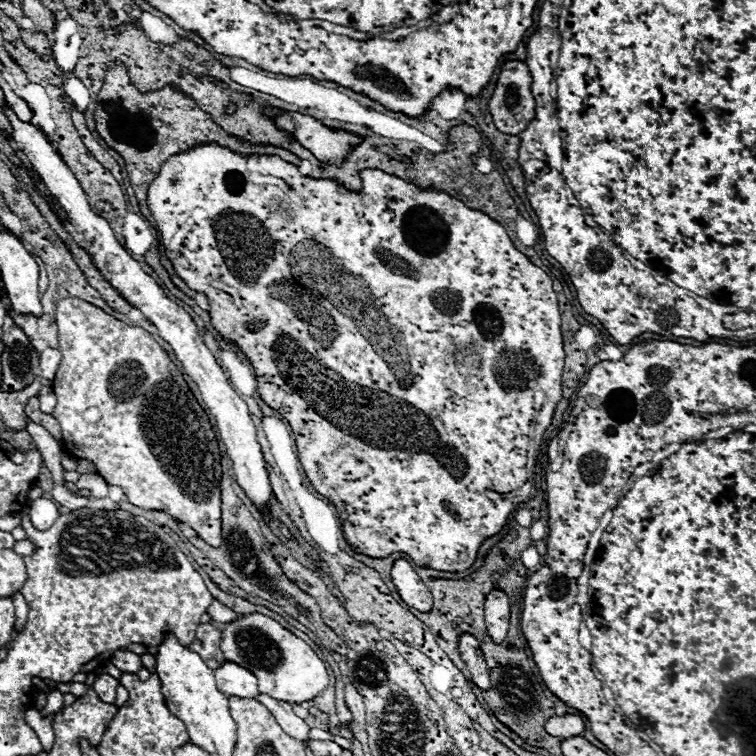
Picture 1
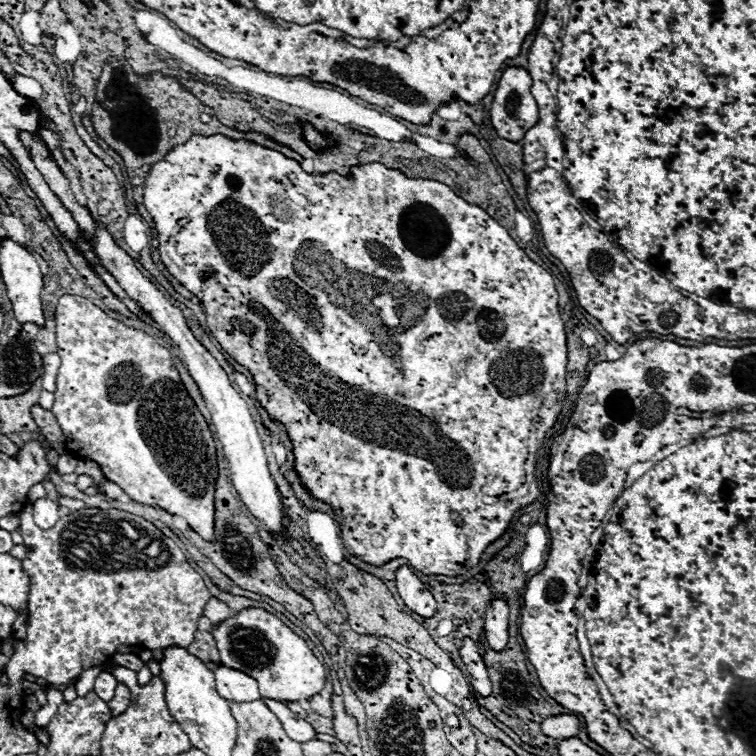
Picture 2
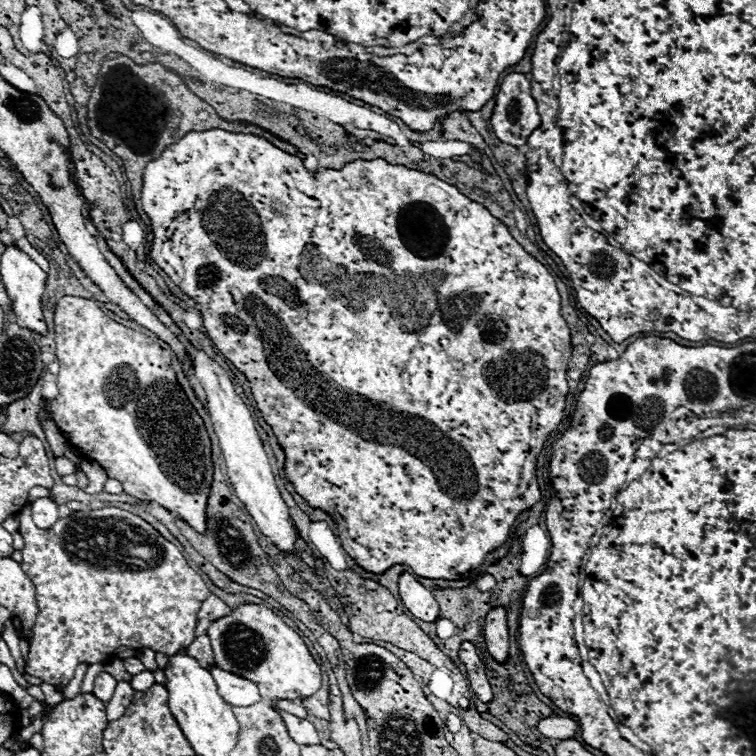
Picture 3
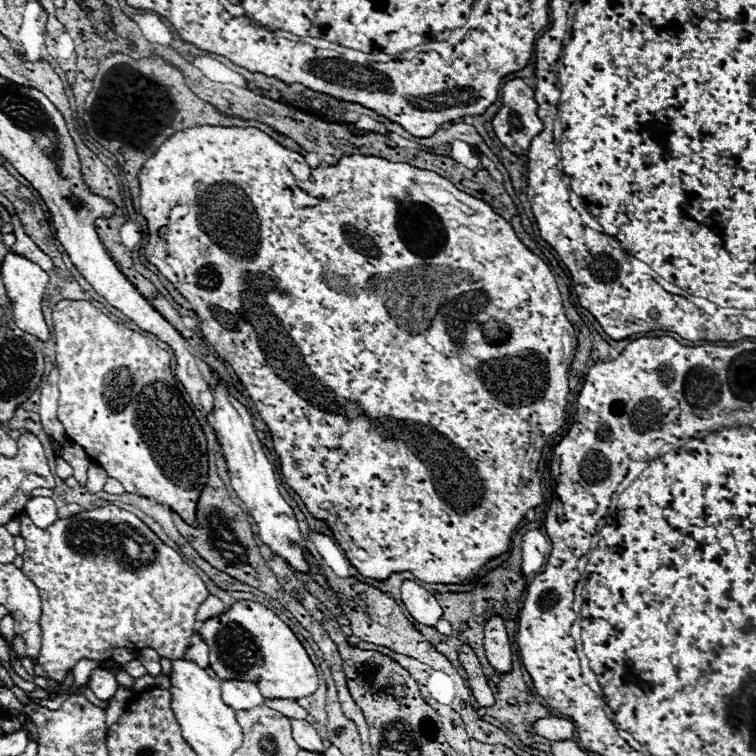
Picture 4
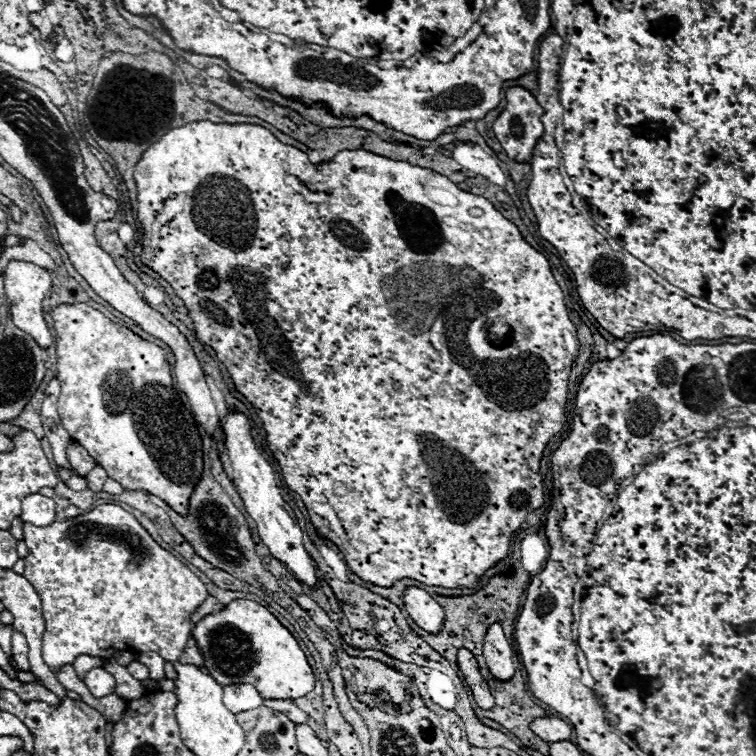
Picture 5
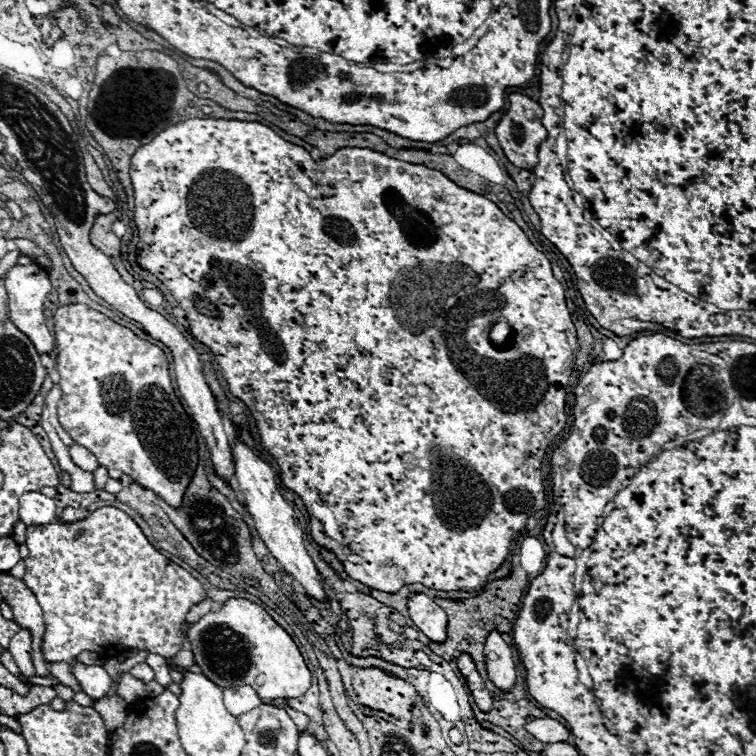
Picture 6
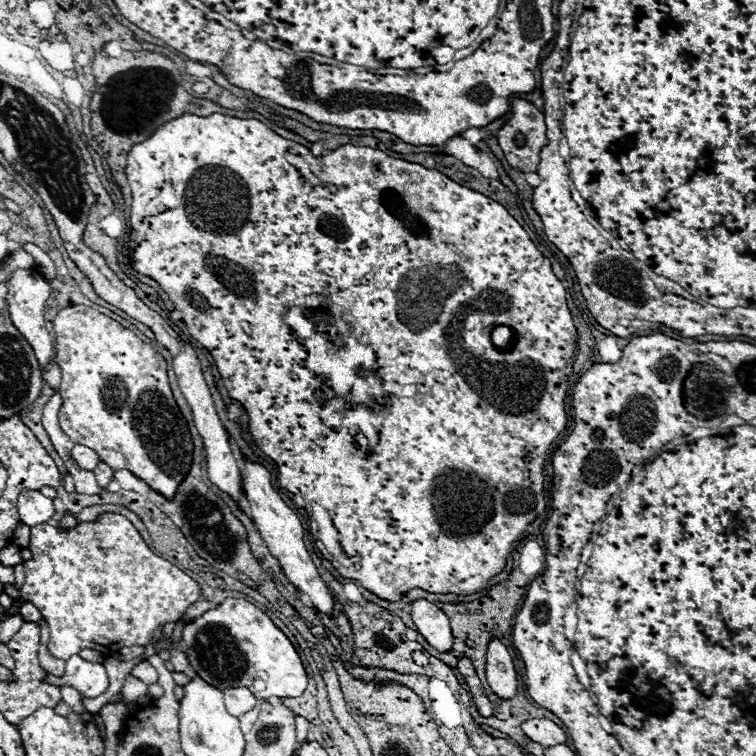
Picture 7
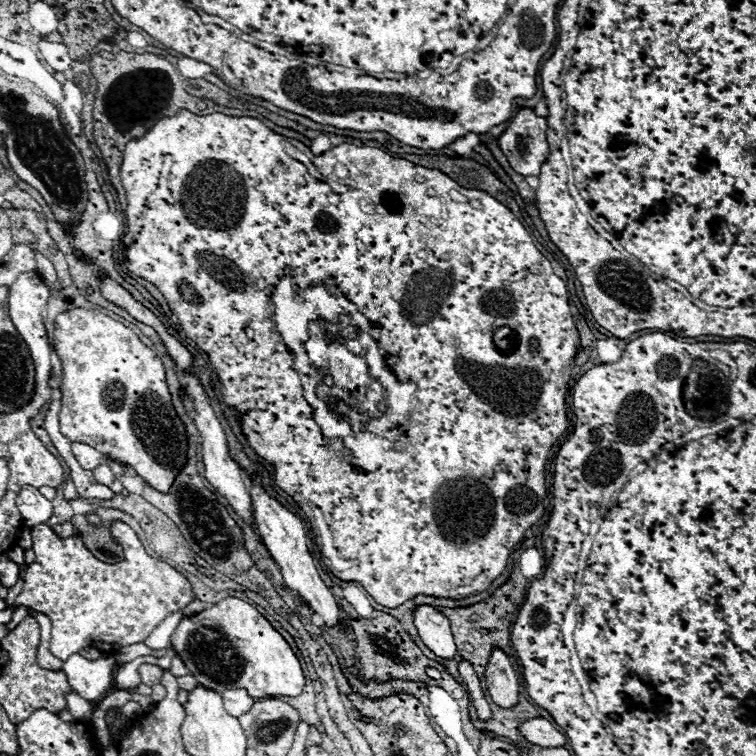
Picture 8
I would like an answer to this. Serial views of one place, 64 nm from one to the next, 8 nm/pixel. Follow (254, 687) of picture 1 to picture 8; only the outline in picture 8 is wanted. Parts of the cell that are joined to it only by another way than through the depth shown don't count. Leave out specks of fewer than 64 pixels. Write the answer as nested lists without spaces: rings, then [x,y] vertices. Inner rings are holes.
[[[234,688],[234,690],[226,690],[222,692],[222,700],[224,700],[224,708],[230,712],[230,716],[242,716],[244,712],[248,712],[254,704],[254,698],[244,690],[244,688]]]

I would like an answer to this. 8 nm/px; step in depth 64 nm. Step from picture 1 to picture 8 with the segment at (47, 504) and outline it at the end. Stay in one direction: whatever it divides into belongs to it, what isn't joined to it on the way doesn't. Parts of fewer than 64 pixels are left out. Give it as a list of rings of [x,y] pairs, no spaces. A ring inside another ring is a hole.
[[[22,488],[20,496],[16,498],[18,512],[22,516],[24,526],[36,526],[36,524],[46,524],[52,516],[52,502],[40,494],[36,488]]]

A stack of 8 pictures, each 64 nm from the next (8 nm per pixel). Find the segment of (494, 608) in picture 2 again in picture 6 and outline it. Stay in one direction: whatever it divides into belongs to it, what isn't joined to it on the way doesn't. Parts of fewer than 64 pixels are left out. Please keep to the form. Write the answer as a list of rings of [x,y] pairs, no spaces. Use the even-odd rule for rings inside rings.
[[[492,630],[484,642],[484,656],[486,656],[486,668],[490,680],[502,688],[512,688],[516,680],[516,666],[512,660],[512,648],[504,642],[500,632]]]

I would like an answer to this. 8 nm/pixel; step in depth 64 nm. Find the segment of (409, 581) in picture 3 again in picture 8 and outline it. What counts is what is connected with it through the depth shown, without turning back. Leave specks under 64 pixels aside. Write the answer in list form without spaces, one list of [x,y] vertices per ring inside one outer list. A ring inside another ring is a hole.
[[[422,604],[414,610],[414,624],[422,642],[442,658],[454,658],[456,644],[452,638],[448,618],[434,606]]]

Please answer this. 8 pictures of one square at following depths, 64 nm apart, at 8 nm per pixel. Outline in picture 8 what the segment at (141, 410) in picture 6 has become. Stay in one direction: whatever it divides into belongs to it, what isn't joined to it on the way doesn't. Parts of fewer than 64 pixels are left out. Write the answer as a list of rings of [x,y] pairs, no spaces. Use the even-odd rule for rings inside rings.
[[[74,308],[56,316],[54,320],[54,350],[62,362],[62,410],[60,430],[72,442],[82,442],[96,448],[110,460],[130,466],[152,488],[168,492],[178,472],[186,466],[188,436],[186,426],[178,418],[172,396],[166,384],[162,360],[124,324],[108,318],[98,310]]]

